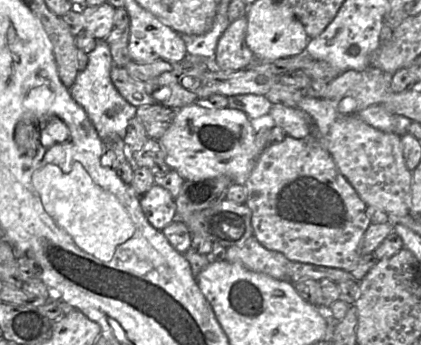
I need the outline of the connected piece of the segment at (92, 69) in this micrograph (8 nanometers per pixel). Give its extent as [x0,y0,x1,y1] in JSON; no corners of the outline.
[69,40,137,138]

